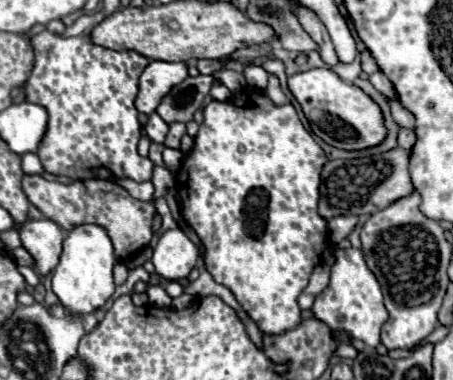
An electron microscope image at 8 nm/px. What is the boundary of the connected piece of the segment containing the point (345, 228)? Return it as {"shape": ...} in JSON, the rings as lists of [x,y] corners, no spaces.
{"shape":[[[334,216],[334,220],[328,220],[328,230],[330,230],[330,240],[340,242],[344,240],[356,226],[358,216]]]}

